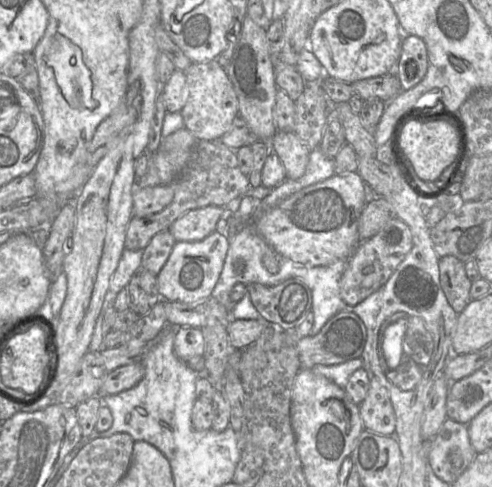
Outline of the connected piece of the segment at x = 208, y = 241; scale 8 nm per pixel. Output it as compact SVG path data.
M216 230L199 241L176 242L156 277L161 300L189 304L209 298L223 268L229 248L229 235L225 230Z

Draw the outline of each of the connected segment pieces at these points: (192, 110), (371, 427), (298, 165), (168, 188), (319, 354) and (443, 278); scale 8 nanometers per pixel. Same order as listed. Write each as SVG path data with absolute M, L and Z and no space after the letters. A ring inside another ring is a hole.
M212 60L206 63L192 63L183 72L188 86L188 99L180 111L184 120L184 127L198 140L219 140L229 130L234 119L239 117L238 98L225 69L216 60Z
M367 373L370 387L359 412L364 429L383 436L393 436L396 431L396 417L389 391L377 380L373 373Z
M277 131L272 138L272 152L282 162L286 179L300 178L306 170L310 150L293 131Z
M172 184L135 188L132 194L133 216L142 218L158 213L171 203L173 197Z
M340 312L330 318L316 335L307 335L295 341L302 368L315 365L335 365L361 358L367 341L367 329L361 318L353 312Z
M454 256L439 260L440 284L448 303L459 314L471 301L472 281L467 277L465 263Z

